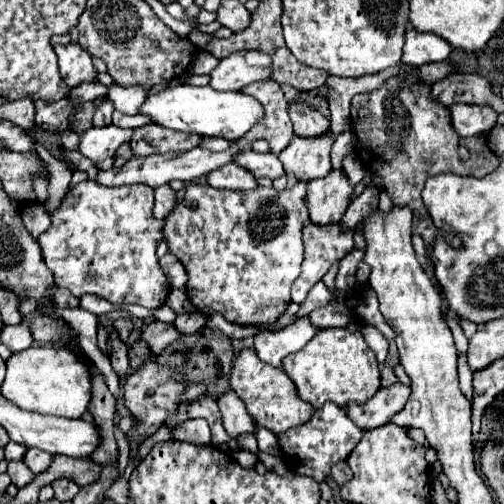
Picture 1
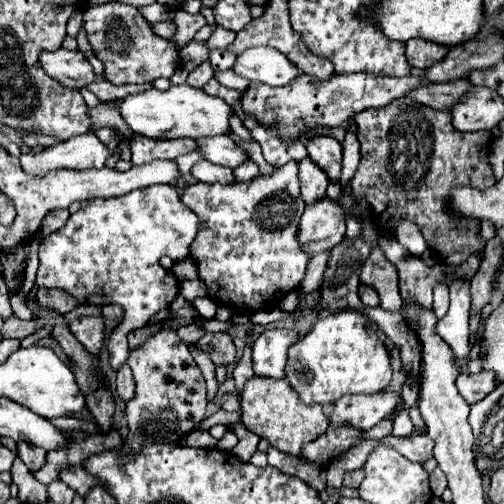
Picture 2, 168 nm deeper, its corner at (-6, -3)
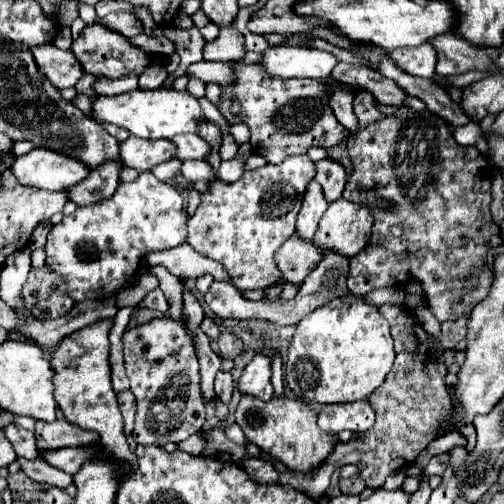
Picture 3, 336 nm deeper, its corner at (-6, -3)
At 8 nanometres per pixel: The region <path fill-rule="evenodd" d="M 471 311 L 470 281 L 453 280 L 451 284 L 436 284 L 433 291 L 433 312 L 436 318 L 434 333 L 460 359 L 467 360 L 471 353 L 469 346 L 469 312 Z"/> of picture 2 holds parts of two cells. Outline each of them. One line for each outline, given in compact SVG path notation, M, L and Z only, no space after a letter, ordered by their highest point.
M463 279L453 280L449 284L449 307L445 316L436 321L434 333L452 350L460 359L467 360L471 353L469 346L469 312L471 311L471 285L470 281Z
M436 284L433 291L433 312L436 318L442 318L448 312L449 307L449 285Z

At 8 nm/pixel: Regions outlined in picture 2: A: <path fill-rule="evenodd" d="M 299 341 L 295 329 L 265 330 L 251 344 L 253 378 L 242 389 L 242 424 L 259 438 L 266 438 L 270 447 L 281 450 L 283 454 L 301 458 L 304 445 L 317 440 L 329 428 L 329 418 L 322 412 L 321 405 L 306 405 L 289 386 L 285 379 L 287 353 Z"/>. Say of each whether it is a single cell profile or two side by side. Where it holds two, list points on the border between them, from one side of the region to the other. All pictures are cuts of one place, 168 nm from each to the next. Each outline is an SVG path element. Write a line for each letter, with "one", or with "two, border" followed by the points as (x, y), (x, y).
A: two, border (255, 375), (270, 377), (284, 379)

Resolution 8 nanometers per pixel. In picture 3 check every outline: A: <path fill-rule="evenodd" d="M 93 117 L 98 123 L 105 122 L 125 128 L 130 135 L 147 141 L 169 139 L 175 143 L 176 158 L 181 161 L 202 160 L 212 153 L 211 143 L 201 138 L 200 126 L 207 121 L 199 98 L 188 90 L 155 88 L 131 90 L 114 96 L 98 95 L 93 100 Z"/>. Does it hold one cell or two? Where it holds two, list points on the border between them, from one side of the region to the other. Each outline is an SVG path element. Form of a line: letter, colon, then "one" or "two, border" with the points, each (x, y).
A: two, border (198, 134), (190, 132), (179, 133), (170, 140)

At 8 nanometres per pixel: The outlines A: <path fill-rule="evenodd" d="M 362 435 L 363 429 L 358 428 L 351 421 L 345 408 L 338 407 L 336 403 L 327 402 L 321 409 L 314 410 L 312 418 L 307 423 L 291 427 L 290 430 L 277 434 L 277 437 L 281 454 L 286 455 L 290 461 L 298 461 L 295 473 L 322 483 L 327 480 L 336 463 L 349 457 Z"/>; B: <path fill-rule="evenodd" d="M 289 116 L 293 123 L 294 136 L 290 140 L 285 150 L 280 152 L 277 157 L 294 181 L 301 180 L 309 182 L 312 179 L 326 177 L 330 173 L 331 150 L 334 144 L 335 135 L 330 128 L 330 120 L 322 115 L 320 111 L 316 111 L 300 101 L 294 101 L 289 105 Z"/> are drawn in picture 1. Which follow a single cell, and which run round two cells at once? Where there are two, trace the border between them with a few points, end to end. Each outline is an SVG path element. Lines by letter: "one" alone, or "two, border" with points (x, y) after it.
A: one
B: two, border (329, 131), (316, 137), (300, 137), (294, 134)

